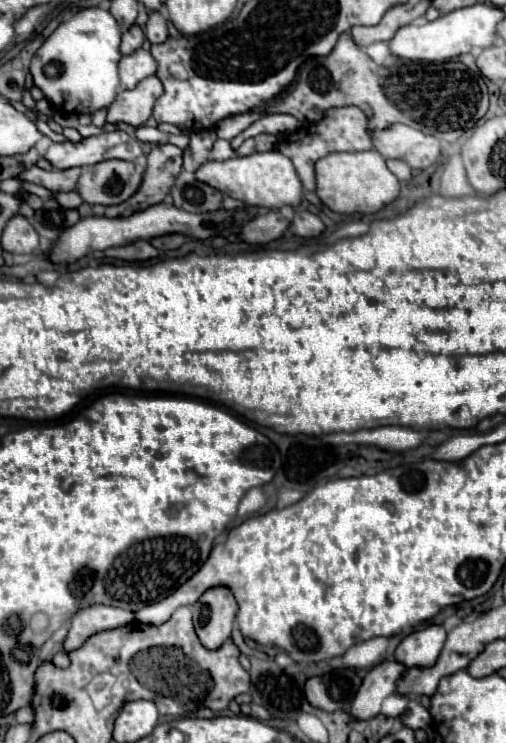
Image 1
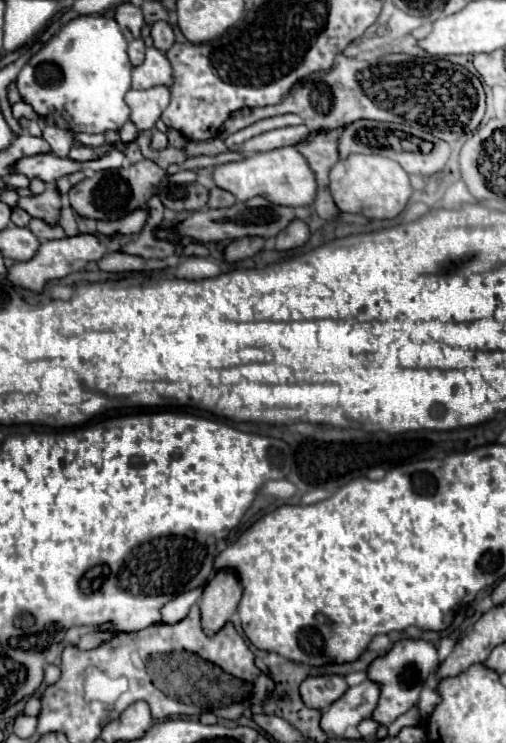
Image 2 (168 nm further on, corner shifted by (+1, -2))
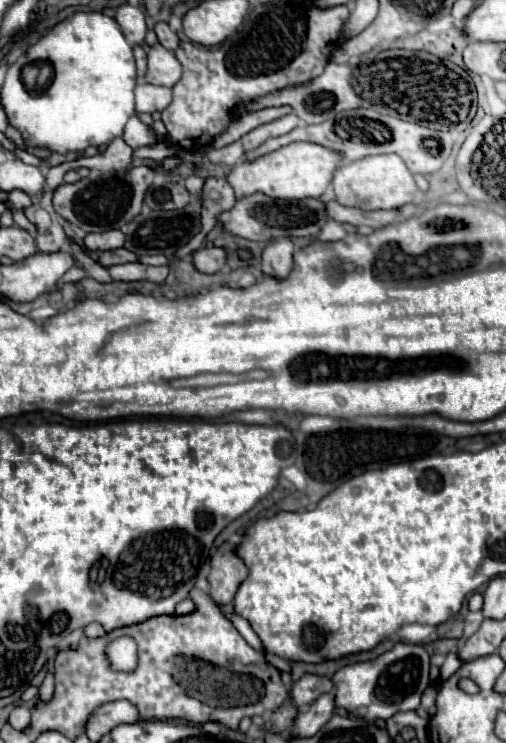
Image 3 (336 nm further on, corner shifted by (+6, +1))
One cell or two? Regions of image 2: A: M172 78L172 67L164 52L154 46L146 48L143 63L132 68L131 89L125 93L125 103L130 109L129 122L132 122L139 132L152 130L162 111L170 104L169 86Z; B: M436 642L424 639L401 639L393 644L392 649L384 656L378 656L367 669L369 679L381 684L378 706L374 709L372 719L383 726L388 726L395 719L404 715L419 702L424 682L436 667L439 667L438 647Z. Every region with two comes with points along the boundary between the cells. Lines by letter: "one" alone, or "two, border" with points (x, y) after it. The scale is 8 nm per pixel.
A: two, border (168, 86), (156, 84), (148, 88), (131, 89)
B: one

